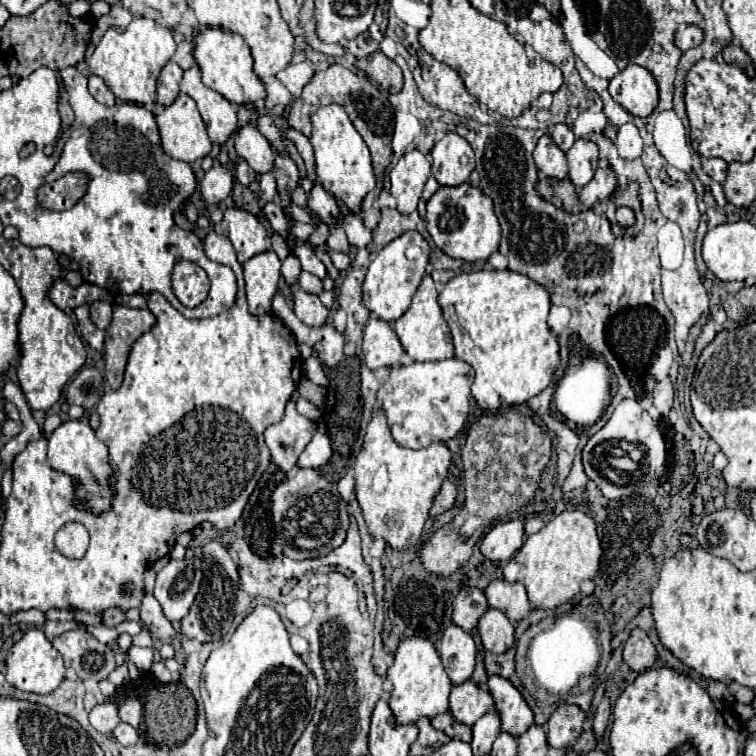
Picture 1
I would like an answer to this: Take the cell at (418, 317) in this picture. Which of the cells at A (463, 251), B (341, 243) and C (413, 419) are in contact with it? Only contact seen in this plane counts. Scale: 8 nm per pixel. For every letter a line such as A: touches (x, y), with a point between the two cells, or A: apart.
A: apart
B: apart
C: touches (431, 360)

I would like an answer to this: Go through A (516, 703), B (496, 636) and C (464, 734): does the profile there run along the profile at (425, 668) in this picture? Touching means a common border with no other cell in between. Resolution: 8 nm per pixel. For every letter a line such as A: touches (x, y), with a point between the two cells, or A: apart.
A: apart
B: apart
C: touches (438, 714)

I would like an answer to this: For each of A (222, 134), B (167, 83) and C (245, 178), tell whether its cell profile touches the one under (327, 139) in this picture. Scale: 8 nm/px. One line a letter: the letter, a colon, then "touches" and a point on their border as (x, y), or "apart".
A: apart
B: apart
C: apart

